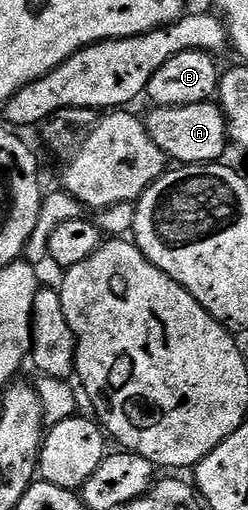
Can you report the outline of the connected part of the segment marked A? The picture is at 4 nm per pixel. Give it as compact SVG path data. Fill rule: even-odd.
M203 101L202 103L194 103L193 105L183 105L182 107L156 107L151 110L153 113L149 117L143 118L144 126L148 129L150 139L154 139L154 143L158 143L158 147L162 147L162 151L173 162L180 165L211 165L219 162L220 157L224 153L224 148L229 148L230 138L228 136L228 120L224 117L224 110L219 104L212 101Z

